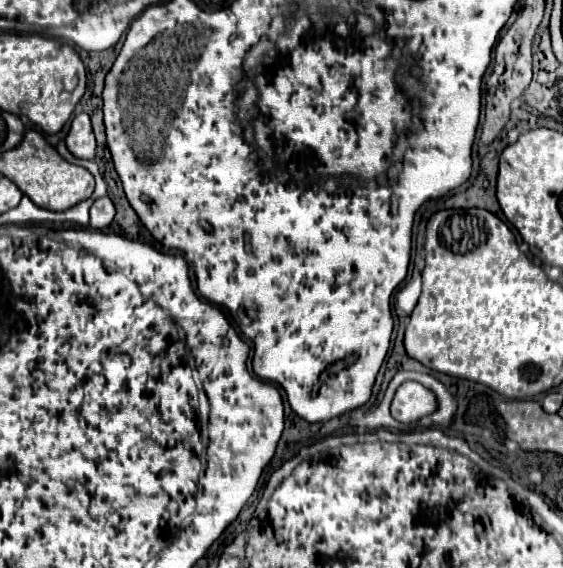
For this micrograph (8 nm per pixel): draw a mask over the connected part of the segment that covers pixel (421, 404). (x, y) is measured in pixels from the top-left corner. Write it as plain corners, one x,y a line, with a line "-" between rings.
404,382
394,394
390,410
398,422
412,422
434,412
436,406
434,394
426,386
418,382

